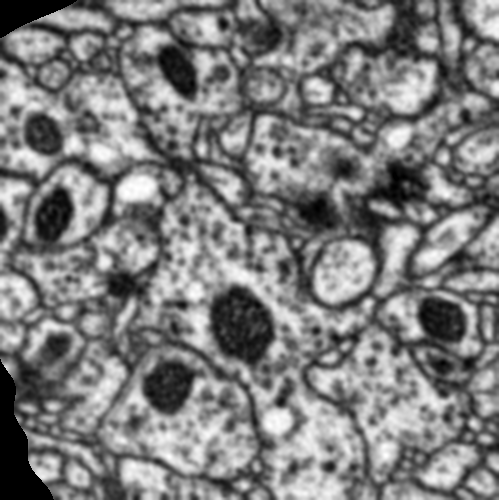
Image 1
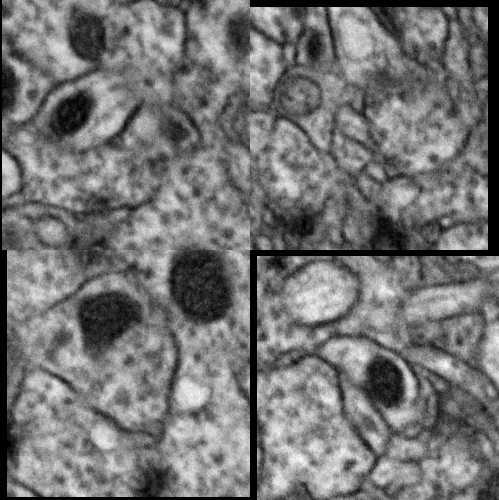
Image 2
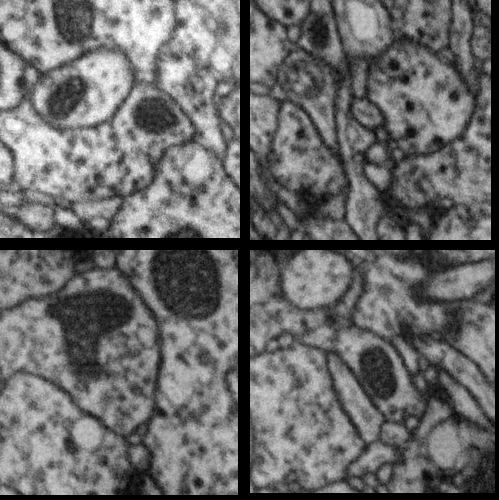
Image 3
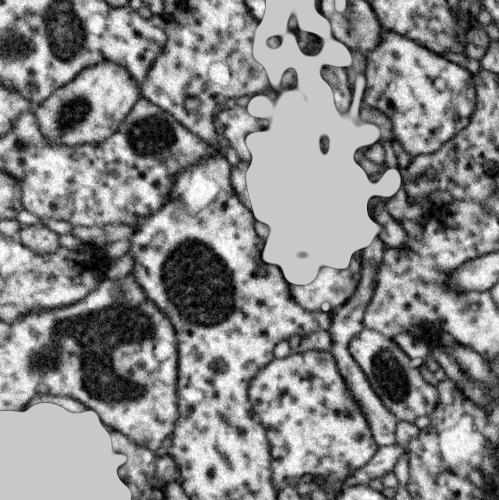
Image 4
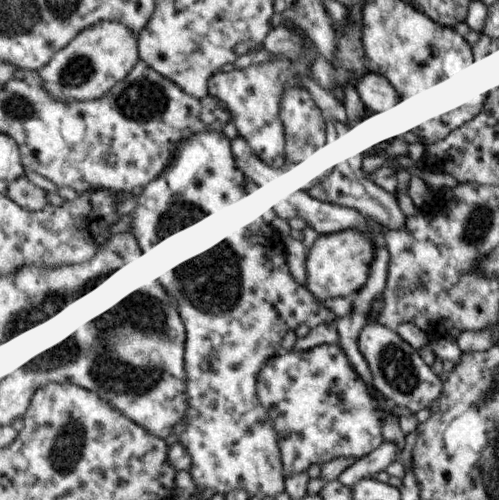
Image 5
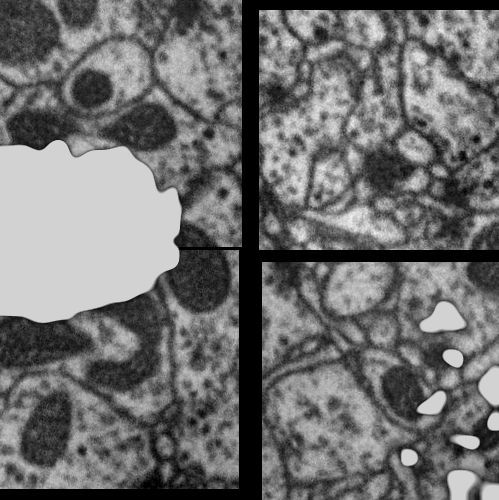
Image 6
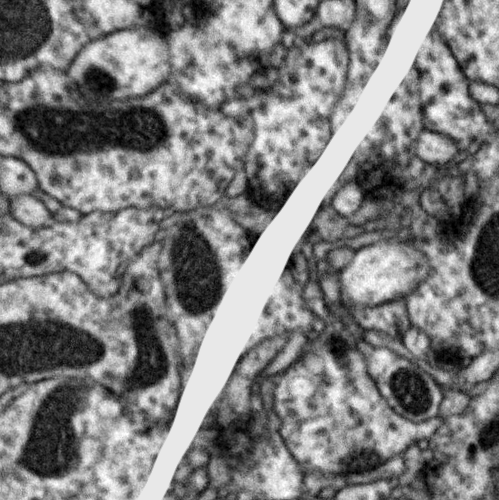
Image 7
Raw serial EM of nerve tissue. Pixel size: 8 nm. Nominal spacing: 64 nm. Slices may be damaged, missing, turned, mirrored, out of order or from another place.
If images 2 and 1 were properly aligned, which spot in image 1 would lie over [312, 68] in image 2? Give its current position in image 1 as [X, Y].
[266, 56]

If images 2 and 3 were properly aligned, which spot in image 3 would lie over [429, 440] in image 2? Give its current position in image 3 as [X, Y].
[418, 426]

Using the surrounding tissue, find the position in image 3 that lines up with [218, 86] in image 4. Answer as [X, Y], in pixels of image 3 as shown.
[222, 70]

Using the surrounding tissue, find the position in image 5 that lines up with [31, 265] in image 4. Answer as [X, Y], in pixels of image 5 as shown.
[23, 226]

